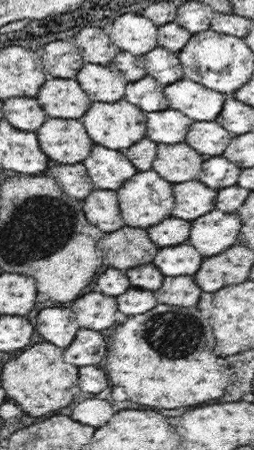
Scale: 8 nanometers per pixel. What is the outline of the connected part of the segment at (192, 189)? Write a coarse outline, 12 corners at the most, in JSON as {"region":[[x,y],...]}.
{"region":[[199,180],[173,184],[175,218],[216,208],[216,191]]}

